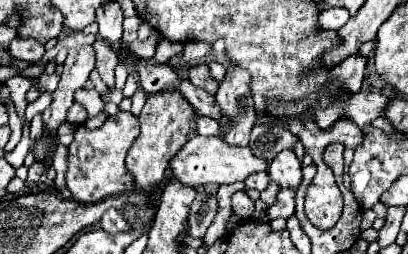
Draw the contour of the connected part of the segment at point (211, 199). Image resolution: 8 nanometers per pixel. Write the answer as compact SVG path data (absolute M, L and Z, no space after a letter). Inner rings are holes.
M198 194L196 200L190 206L190 218L188 218L188 234L192 238L202 238L206 228L214 222L218 214L218 198L216 196L204 196Z

